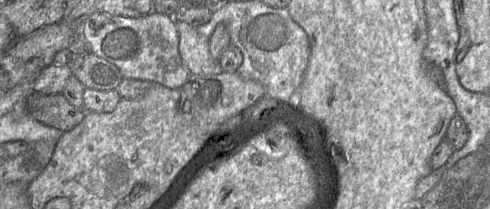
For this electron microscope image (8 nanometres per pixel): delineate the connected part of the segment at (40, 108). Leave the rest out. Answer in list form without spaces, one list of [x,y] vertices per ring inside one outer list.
[[[33,91],[27,97],[27,114],[62,132],[68,132],[80,124],[85,113],[71,105],[62,93],[44,94]]]

